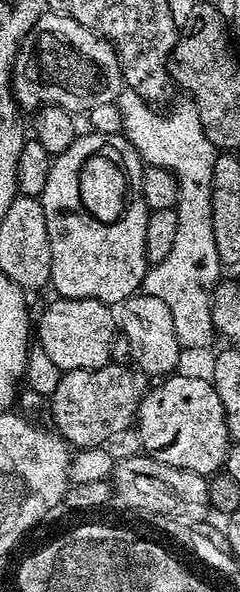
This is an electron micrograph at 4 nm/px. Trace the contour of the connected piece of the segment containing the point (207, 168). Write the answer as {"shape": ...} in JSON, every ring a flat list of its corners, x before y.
{"shape":[[125,88,117,95,115,99,119,112,121,113,121,129,134,148,137,149,137,154,141,157,142,163,145,166,158,166,164,170,169,170,177,178,177,204,176,211,178,216,178,232,175,235,175,242,171,245,171,252,167,253,167,258,162,262,152,264,146,269,145,279,141,281,141,290,144,293,157,297,163,300,163,304,167,304,167,308,171,308,171,321,175,324,175,336,179,336,179,344,186,350,201,350,204,346,209,346,215,339,215,331,213,329,213,291,217,288,217,283,222,281,223,267,219,260,219,252,215,248,215,234,213,225,211,224,211,196,213,195,213,169,215,168,215,160,219,153,217,147,211,144,211,140,207,140,207,132,203,132,203,124,199,120,199,112,195,108,195,104,191,100,185,102,177,102,170,108,166,114,160,114,160,109,154,108,150,103,143,100,143,96,139,96,135,91]]}

